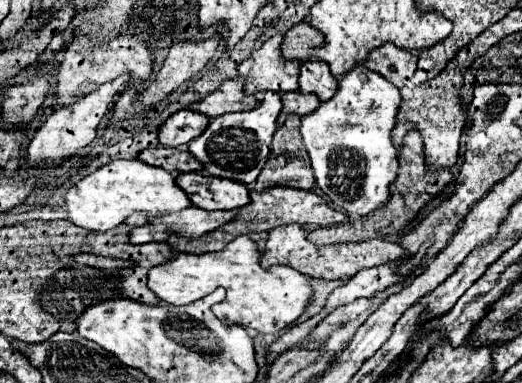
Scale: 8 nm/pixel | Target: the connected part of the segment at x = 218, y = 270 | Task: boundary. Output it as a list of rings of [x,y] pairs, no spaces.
[[[247,235],[235,237],[223,251],[219,253],[203,253],[203,255],[175,255],[175,259],[157,265],[149,271],[149,289],[165,303],[171,305],[189,305],[217,287],[227,291],[227,297],[221,305],[213,307],[217,319],[227,325],[251,327],[259,333],[277,333],[283,327],[295,323],[305,307],[313,299],[313,289],[309,279],[291,267],[271,267],[269,271],[261,267],[261,253],[257,243]]]

